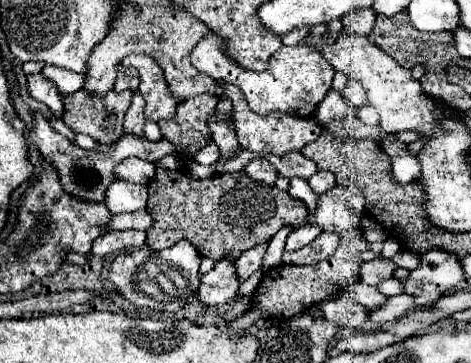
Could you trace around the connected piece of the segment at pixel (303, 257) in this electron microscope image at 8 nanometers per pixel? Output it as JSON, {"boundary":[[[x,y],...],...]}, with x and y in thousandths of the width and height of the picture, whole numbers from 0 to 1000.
{"boundary":[[[684,639],[667,667],[658,667],[654,678],[628,689],[628,694],[603,694],[599,700],[599,722],[607,727],[662,727],[662,722],[679,722],[692,705],[701,705],[713,678],[722,667],[722,645],[709,639]]]}

